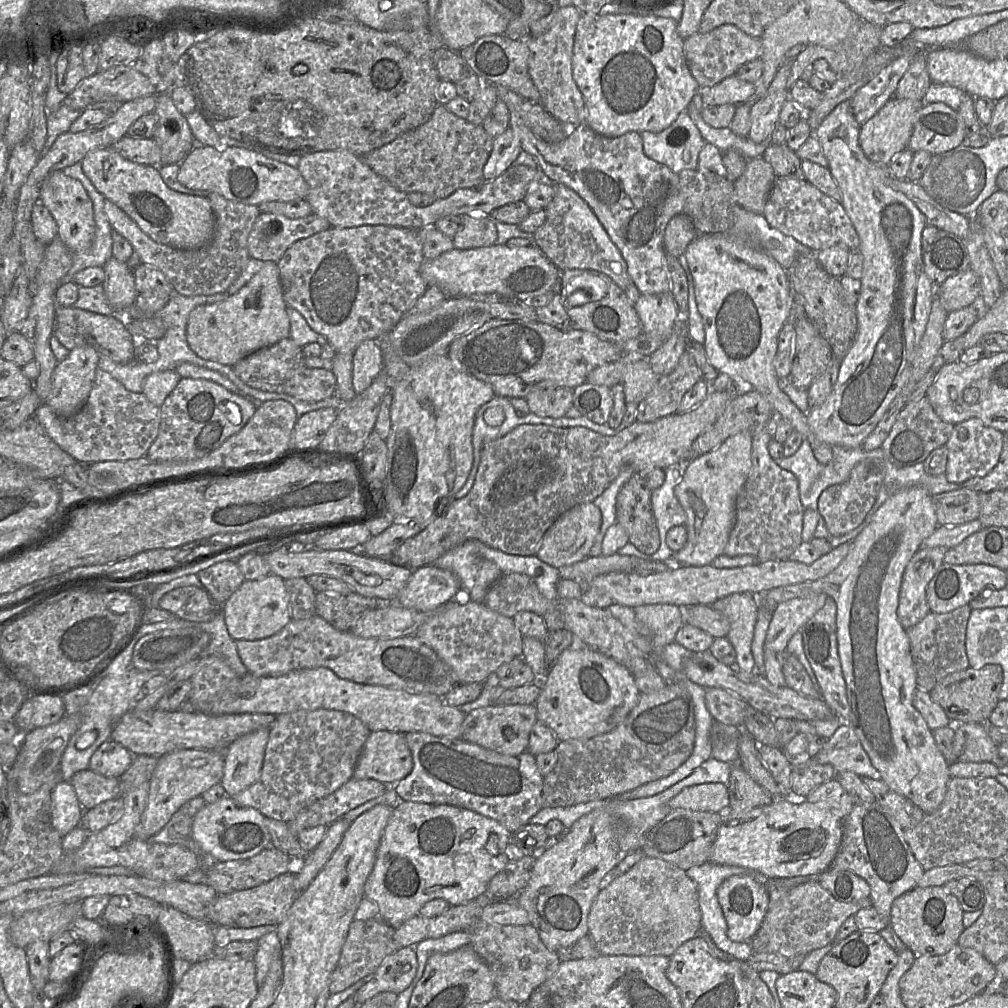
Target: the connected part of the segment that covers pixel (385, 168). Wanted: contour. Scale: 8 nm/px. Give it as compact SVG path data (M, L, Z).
M438 104L426 123L360 157L398 190L421 192L438 200L458 189L474 188L486 182L483 168L492 151L493 141L482 125L472 124Z

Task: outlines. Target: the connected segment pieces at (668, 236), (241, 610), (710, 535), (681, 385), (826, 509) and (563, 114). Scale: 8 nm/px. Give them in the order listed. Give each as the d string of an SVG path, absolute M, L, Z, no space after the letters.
M687 215L674 216L668 222L663 236L666 254L679 258L697 235L693 222Z
M269 574L257 580L245 580L222 605L229 634L237 640L259 640L275 635L291 620L290 600L285 580Z
M739 432L727 438L720 446L683 466L683 476L674 488L674 495L686 514L687 541L669 561L672 565L704 566L724 553L728 538L736 521L736 499L751 470L753 434Z
M684 351L673 372L660 376L651 393L639 403L636 421L639 423L654 422L678 413L686 392L701 379L701 371L695 359Z
M866 458L853 467L845 482L831 485L822 492L818 499L818 512L832 536L842 536L857 528L864 521L874 506L885 474L884 460Z
M574 5L559 7L553 25L538 37L526 37L529 48L528 71L539 94L539 103L554 118L568 127L585 123L587 110L583 95L572 75L574 36L581 11Z

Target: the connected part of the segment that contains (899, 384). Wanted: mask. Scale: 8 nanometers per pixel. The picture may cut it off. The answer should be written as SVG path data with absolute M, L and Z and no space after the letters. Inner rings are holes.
M846 100L815 125L813 133L840 189L841 205L859 236L857 250L863 256L863 273L856 303L858 327L855 339L840 363L832 392L822 404L809 409L807 420L820 441L848 448L862 446L906 384L914 353L926 329L932 300L937 296L937 286L926 274L922 256L922 231L927 225L926 217L903 193L887 185L887 179L891 177L889 167L874 163L865 156L859 145L859 131L860 125L852 113L850 100Z

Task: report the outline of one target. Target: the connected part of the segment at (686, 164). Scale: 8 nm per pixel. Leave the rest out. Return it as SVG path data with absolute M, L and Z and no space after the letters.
M684 111L666 129L659 133L643 131L644 154L679 174L685 169L697 169L698 157L706 141Z

